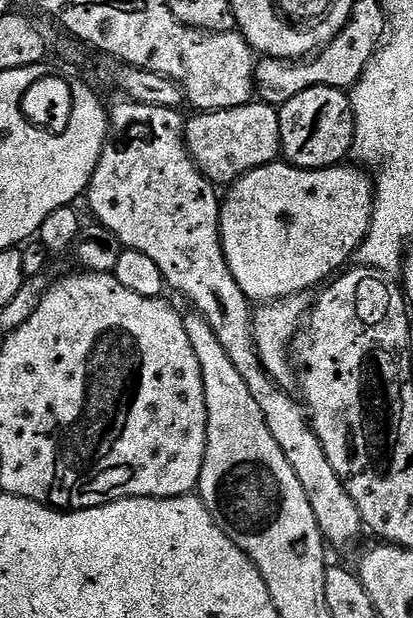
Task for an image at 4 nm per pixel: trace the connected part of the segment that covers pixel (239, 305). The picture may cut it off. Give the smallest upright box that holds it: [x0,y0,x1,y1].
[85,99,365,549]

